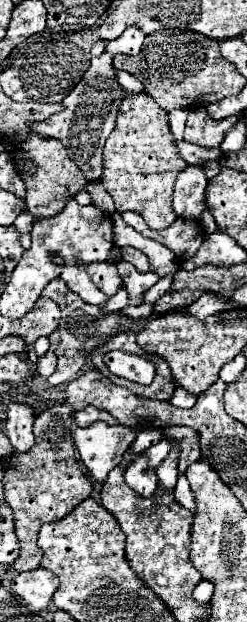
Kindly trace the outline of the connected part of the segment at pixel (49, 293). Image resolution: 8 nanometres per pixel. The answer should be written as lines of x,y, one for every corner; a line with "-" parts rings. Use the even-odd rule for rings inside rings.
59,279
51,281
45,289
43,289
43,297
49,297
53,299
59,309
61,309
61,323
59,327
55,329
55,333
49,337
51,339
51,349
53,353
57,355
59,363
57,363
57,371
47,379
49,385
63,385
63,383
71,383
73,379
77,379
81,367
85,365
87,357
89,357
89,351
97,349
101,343
105,343
109,337
113,337
115,333
119,333
123,329
123,325
129,325
129,323
139,323
143,325
145,321
133,321
129,317
123,317
119,313
111,313
111,315
105,315
101,311
101,307
95,307
95,305
87,305
79,295
75,295
71,289
67,289
67,285

